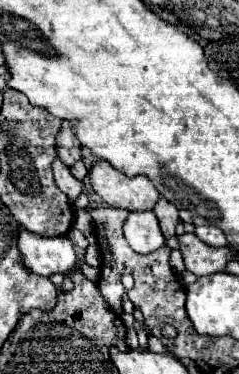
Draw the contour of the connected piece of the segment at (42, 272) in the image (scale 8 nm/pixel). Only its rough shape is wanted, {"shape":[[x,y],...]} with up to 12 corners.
{"shape":[[21,226],[19,250],[39,276],[69,274],[75,250],[67,236],[39,238]]}

